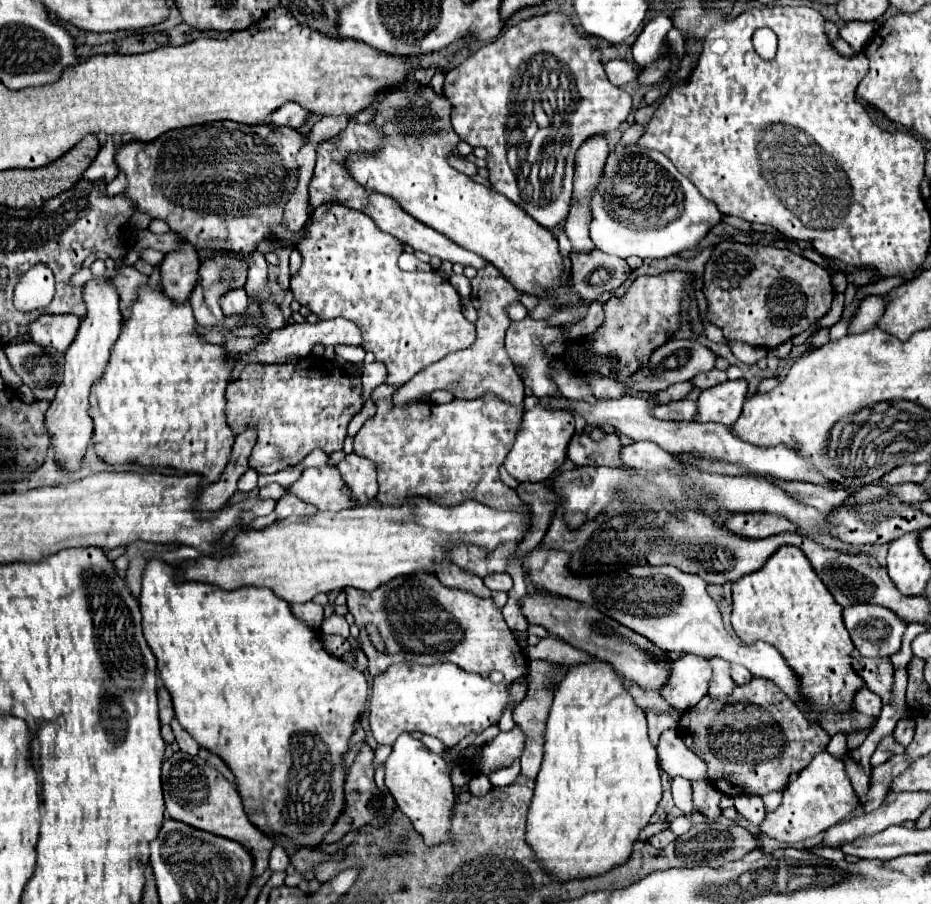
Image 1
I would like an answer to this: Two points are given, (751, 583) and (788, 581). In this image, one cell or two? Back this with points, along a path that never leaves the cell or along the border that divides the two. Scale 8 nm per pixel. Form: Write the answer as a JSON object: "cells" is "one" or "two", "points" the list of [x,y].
{"cells":"one","points":[[770,577]]}

